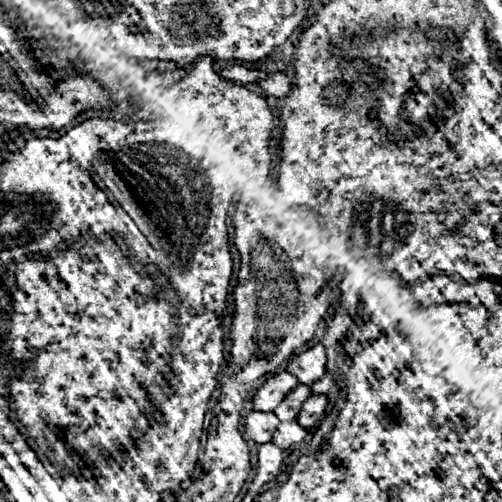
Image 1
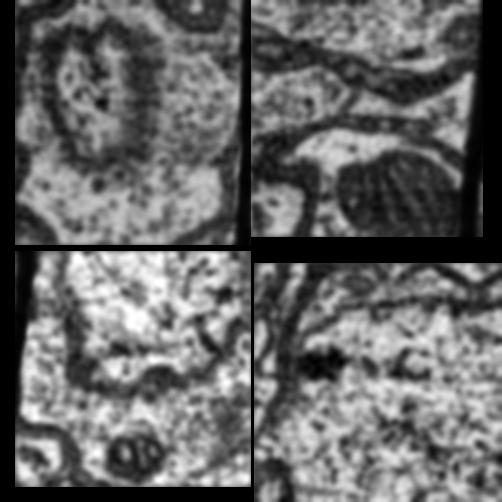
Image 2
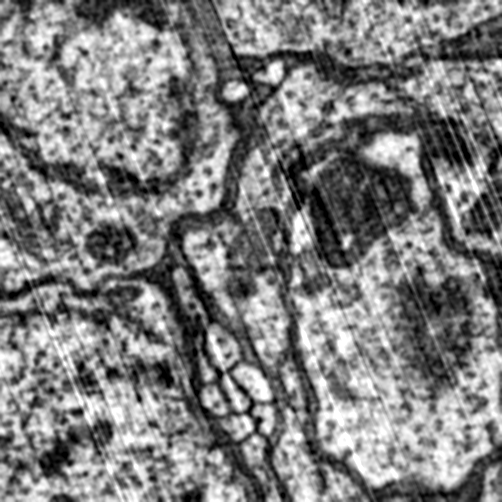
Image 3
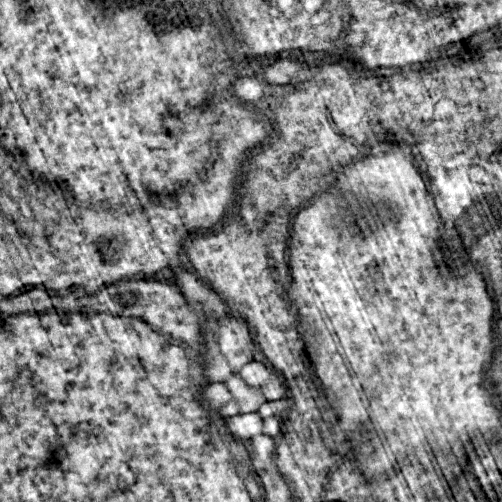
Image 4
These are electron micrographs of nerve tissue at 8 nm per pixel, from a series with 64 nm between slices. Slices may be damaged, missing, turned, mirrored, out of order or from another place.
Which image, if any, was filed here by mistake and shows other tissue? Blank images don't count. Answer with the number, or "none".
none

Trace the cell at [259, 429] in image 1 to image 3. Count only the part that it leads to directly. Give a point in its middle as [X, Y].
[265, 414]

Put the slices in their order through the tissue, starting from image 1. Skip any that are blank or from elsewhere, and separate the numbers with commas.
1, 2, 3, 4

